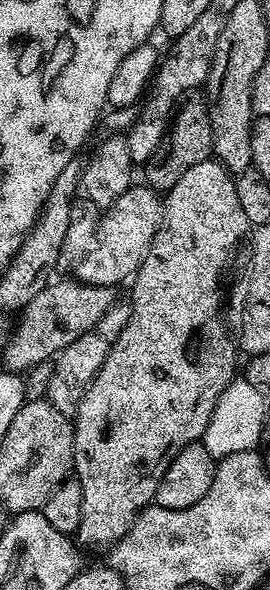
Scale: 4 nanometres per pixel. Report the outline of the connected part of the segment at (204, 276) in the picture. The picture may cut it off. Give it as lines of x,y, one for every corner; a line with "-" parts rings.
213,157
200,161
200,165
192,165
192,169
188,169
188,173
184,173
184,177
180,177
180,181
176,181
176,185
172,185
170,190
165,192
162,205
162,223
154,235
154,240
150,243
144,261
138,266
138,272
132,277
134,288
128,295
128,301
132,305
132,318
128,321
128,329
124,329
124,333
120,333
120,337
116,337
116,341
110,345
110,352
104,365
88,385
88,389
80,401
80,409
74,414
72,420
74,425
74,466
72,471
80,481
80,489
82,490
82,512
76,533
84,533
84,537
88,535
86,537
88,541
94,541
100,535
106,535
106,531
102,531
102,529
98,531
98,529
94,529
94,523
90,523
90,521
94,521
94,513
104,515
104,517
96,517
98,521
102,521
102,519
106,521
106,515
112,521
120,521
118,531
116,531
116,523
112,523
114,525
112,535
128,534
139,515
154,503
154,494
168,469
168,465
189,443
199,442
203,438
205,430
208,429
211,421
208,418
208,413
214,413
212,401
218,401
214,381
218,379
218,375
222,375
220,369
224,365
224,361
220,363
218,349
222,347
220,343
224,343
224,337
227,335
224,323
216,323
216,309
224,309
224,293
222,297
220,281
222,274
226,271
226,266
230,263
230,258
234,255
234,250
238,247
238,242
245,237
246,230
250,228
251,223
248,221
248,217
244,217
240,197
236,197
234,175
223,163
219,163

